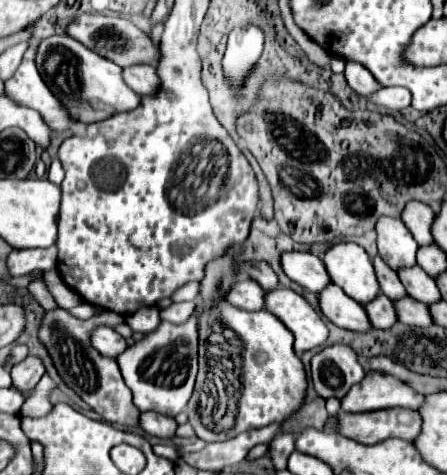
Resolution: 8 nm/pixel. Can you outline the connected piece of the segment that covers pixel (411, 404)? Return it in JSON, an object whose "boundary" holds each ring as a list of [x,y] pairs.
{"boundary":[[[366,372],[366,378],[360,384],[352,386],[352,390],[342,398],[342,410],[350,414],[396,406],[418,410],[422,404],[424,394],[408,388],[398,378],[380,372]]]}

